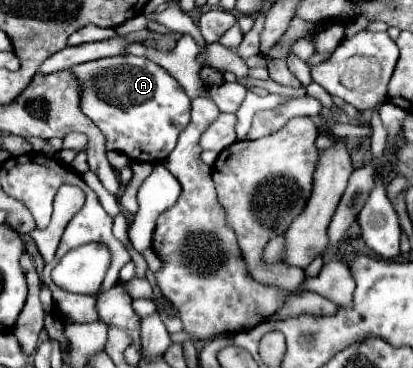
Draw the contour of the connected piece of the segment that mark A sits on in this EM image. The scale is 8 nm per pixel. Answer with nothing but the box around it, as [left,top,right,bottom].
[70,56,190,162]

